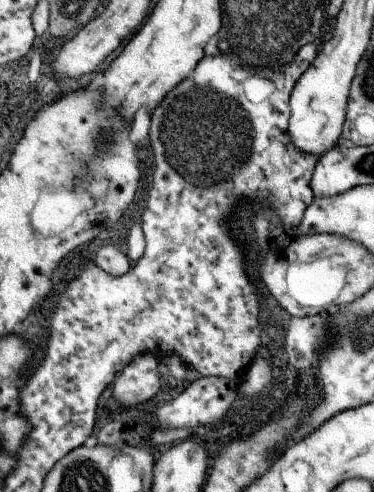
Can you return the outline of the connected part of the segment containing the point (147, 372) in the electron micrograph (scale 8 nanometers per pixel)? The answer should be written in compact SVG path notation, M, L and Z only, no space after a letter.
M137 354L114 378L113 398L123 408L153 398L159 390L159 360L151 354Z

